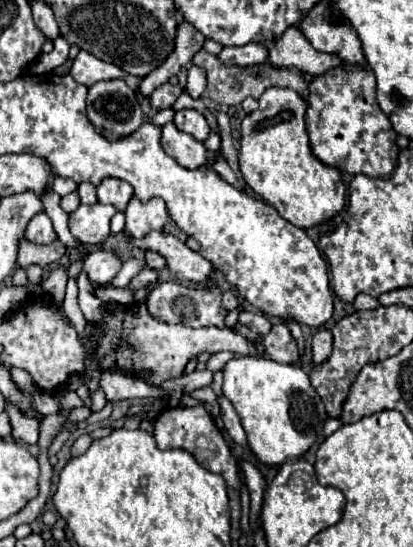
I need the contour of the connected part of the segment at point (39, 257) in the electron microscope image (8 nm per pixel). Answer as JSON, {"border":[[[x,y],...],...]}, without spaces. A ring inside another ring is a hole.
{"border":[[[25,237],[19,239],[19,257],[17,257],[17,263],[23,269],[27,269],[31,265],[41,265],[41,267],[51,265],[51,263],[59,261],[63,255],[65,255],[65,245],[59,239],[55,239],[49,245],[31,243]]]}

